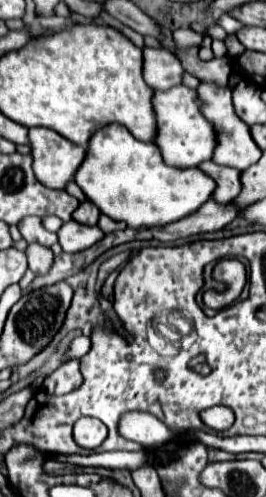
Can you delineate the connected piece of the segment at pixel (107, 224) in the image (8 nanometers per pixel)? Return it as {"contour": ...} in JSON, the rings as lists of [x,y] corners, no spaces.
{"contour":[[[101,215],[101,219],[99,219],[99,229],[103,231],[103,233],[111,233],[111,231],[117,231],[117,229],[125,229],[127,225],[125,223],[121,223],[121,221],[113,221],[113,219],[109,219],[107,215]]]}

